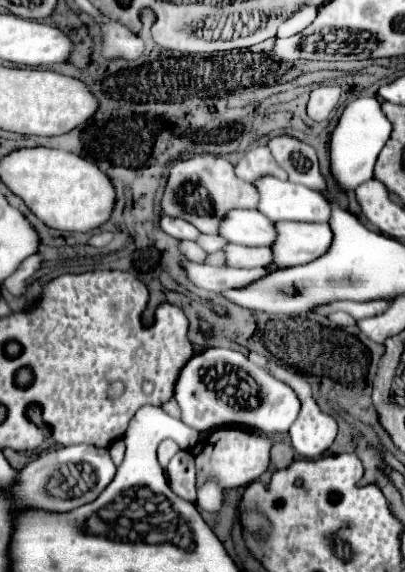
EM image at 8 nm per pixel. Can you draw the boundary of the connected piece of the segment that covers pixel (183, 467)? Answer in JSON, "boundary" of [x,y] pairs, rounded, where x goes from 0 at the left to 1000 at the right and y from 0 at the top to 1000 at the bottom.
{"boundary":[[[444,788],[440,795],[430,795],[415,813],[415,830],[420,830],[425,858],[440,869],[479,879],[484,876],[484,820],[474,816],[474,795],[459,788]]]}

